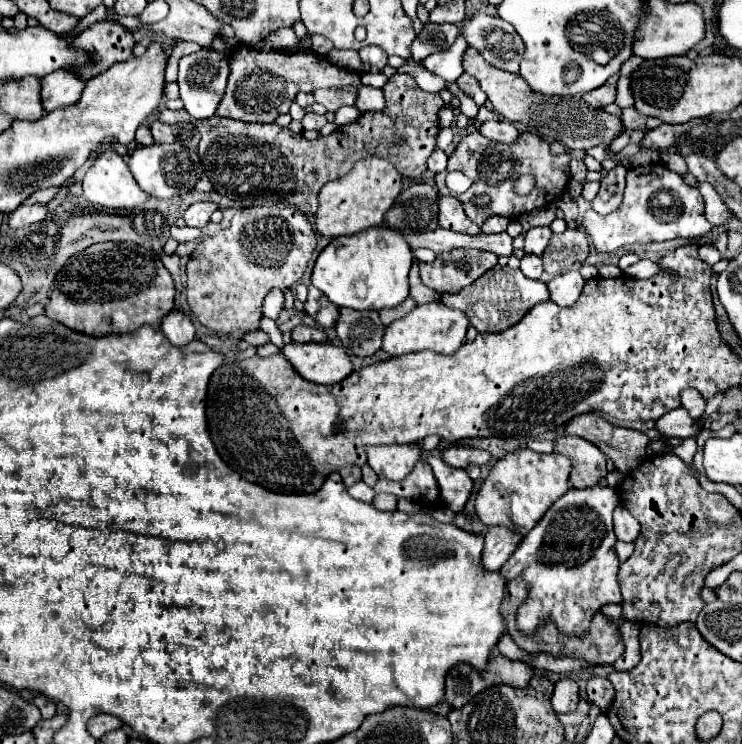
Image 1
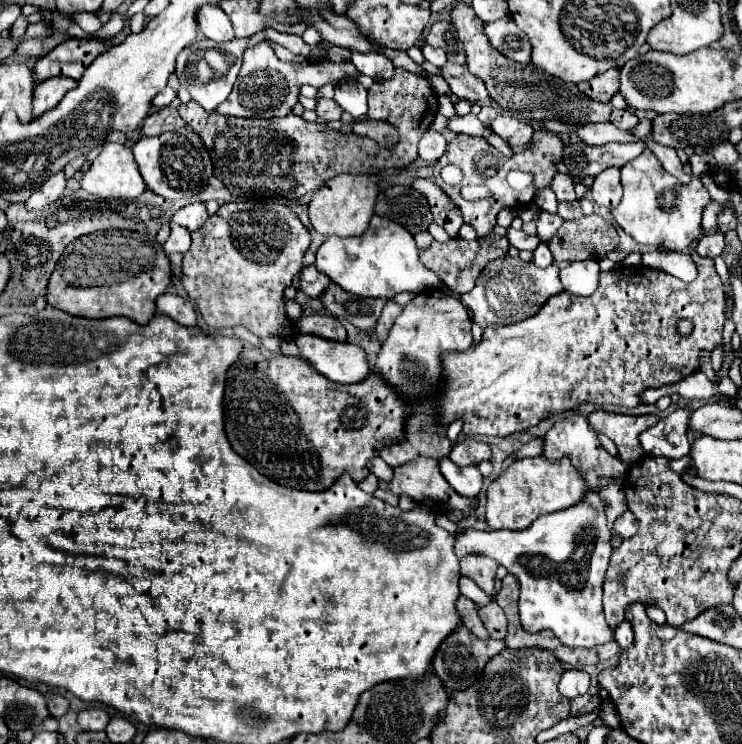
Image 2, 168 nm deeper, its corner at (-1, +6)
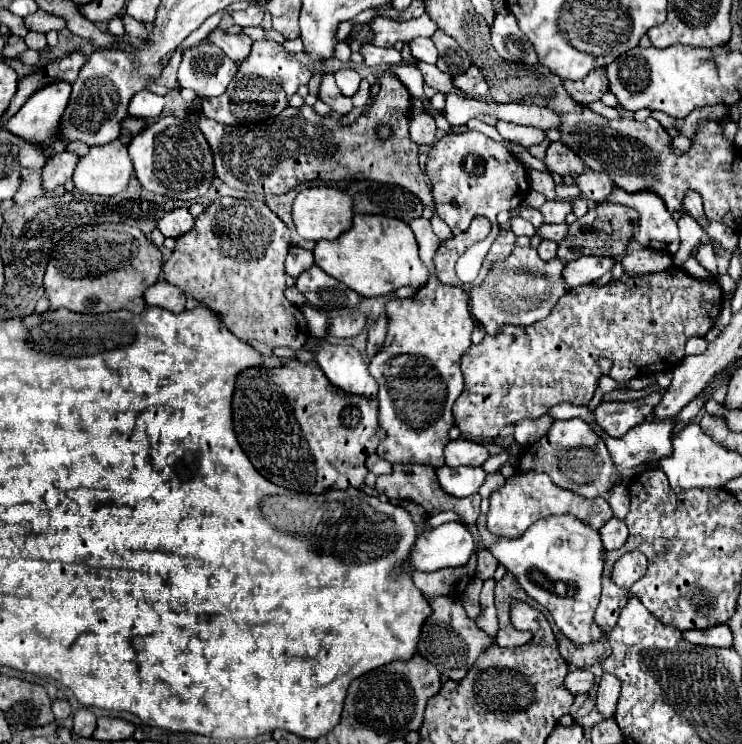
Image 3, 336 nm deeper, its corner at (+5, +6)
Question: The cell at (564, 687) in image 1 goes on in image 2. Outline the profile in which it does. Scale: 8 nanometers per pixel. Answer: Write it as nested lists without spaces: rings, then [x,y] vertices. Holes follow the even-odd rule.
[[[566,670],[560,678],[560,684],[558,684],[558,692],[564,696],[564,698],[576,698],[576,696],[582,696],[588,692],[588,686],[590,686],[590,676],[582,670]]]

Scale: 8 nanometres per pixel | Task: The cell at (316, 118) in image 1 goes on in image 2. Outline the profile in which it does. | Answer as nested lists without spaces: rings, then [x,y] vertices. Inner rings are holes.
[[[318,98],[314,110],[318,114],[318,122],[340,120],[340,114],[342,114],[342,108],[334,100],[326,100],[326,98]]]

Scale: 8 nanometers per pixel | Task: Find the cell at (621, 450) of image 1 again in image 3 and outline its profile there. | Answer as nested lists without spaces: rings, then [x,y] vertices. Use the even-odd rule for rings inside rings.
[[[650,392],[642,400],[602,402],[596,408],[596,420],[602,426],[602,430],[606,430],[614,438],[620,438],[630,428],[648,420],[648,414],[652,414],[652,406],[660,402],[660,398],[662,398],[660,392]]]

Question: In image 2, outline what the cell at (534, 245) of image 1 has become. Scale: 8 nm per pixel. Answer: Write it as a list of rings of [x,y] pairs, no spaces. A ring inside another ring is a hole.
[[[540,212],[540,216],[538,216],[538,220],[536,220],[536,236],[540,238],[540,242],[548,242],[554,234],[556,234],[556,230],[562,226],[562,218],[558,216],[558,214],[548,214],[548,212]]]

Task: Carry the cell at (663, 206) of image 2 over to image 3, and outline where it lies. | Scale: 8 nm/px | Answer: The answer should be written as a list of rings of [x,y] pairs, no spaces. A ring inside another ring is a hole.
[[[614,188],[612,196],[606,202],[632,206],[640,212],[640,230],[634,234],[634,240],[638,240],[642,246],[664,250],[666,254],[676,254],[680,246],[678,226],[672,214],[668,214],[658,194],[652,192],[628,194],[622,188]]]

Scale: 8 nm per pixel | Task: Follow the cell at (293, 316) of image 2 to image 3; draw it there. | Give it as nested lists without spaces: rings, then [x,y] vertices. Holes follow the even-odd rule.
[[[304,304],[302,306],[302,314],[308,320],[310,326],[310,334],[314,338],[326,338],[328,336],[328,318],[322,312],[316,312],[312,306]]]

